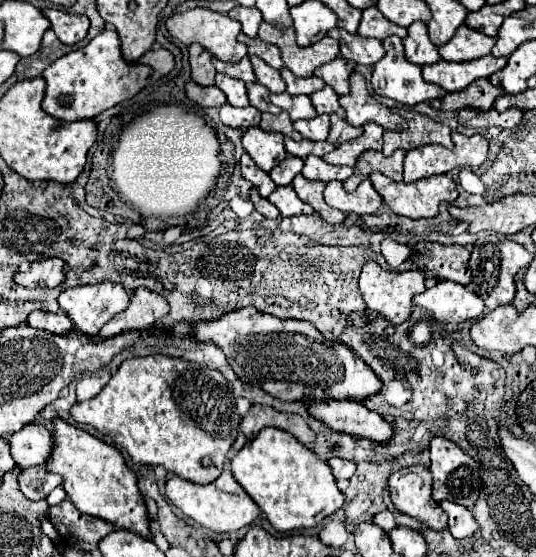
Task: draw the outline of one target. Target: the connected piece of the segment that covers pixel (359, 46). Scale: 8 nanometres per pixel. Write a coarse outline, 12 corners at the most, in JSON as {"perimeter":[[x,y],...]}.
{"perimeter":[[333,28],[329,36],[341,42],[341,56],[377,64],[385,54],[381,40]]}

